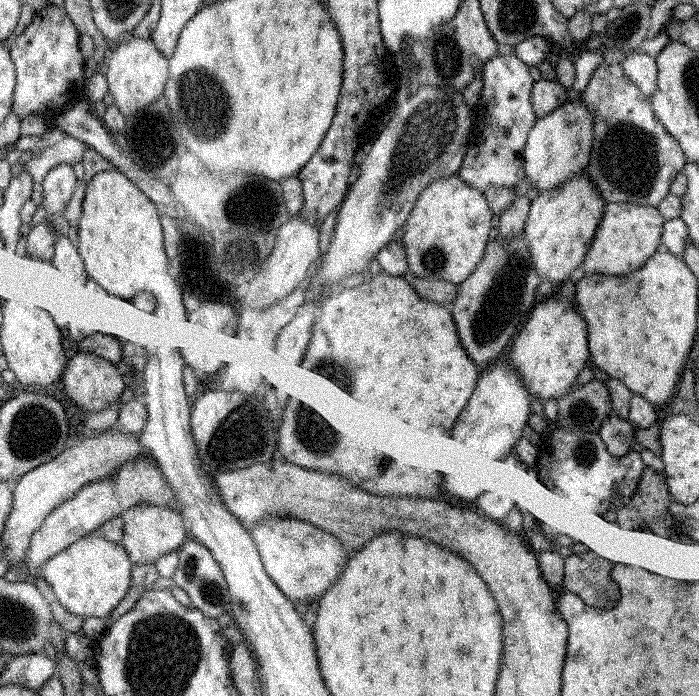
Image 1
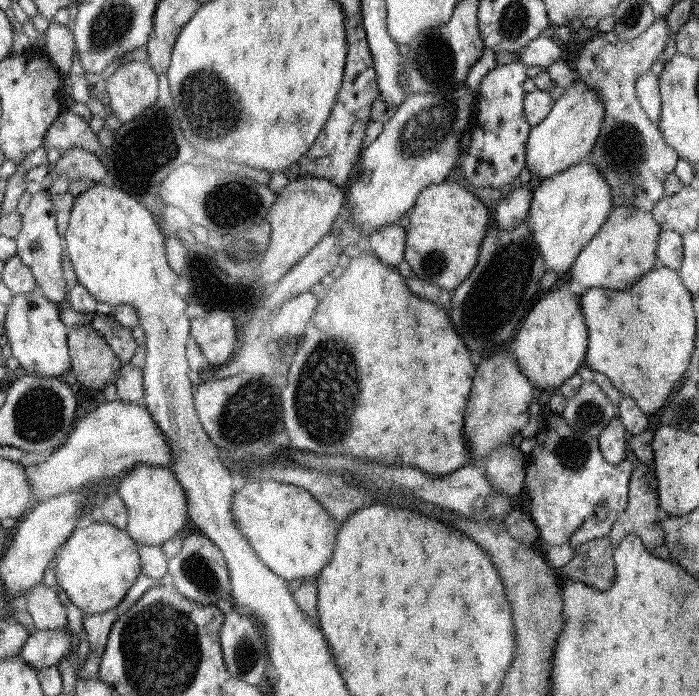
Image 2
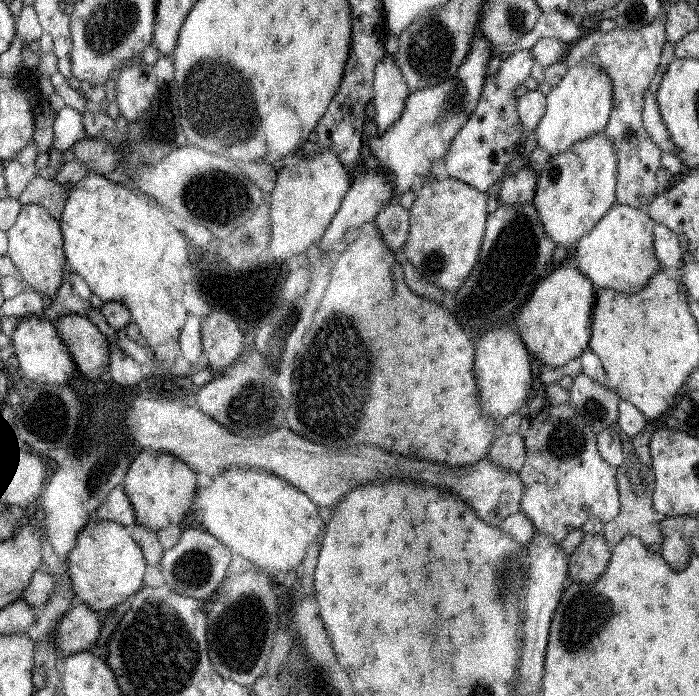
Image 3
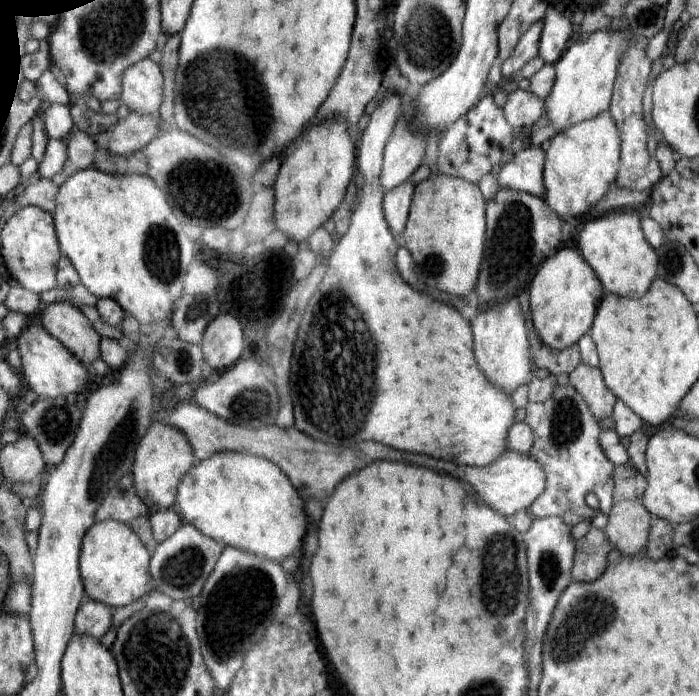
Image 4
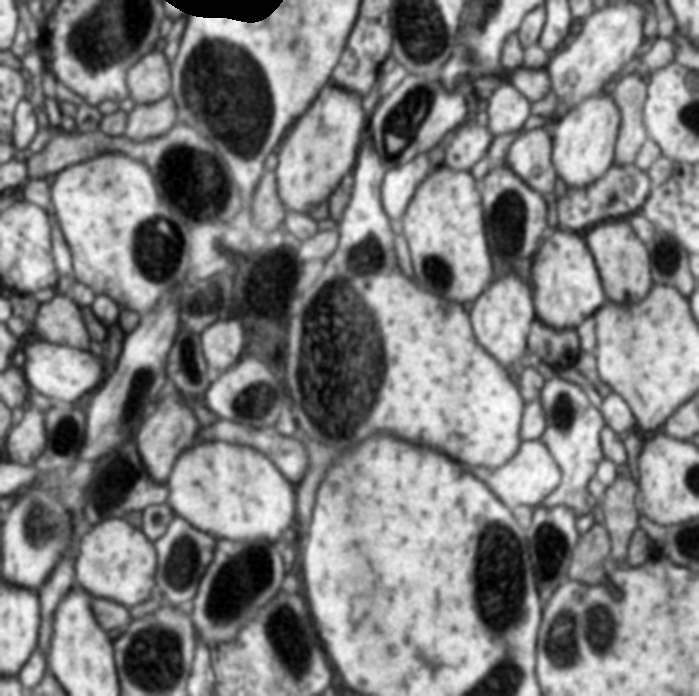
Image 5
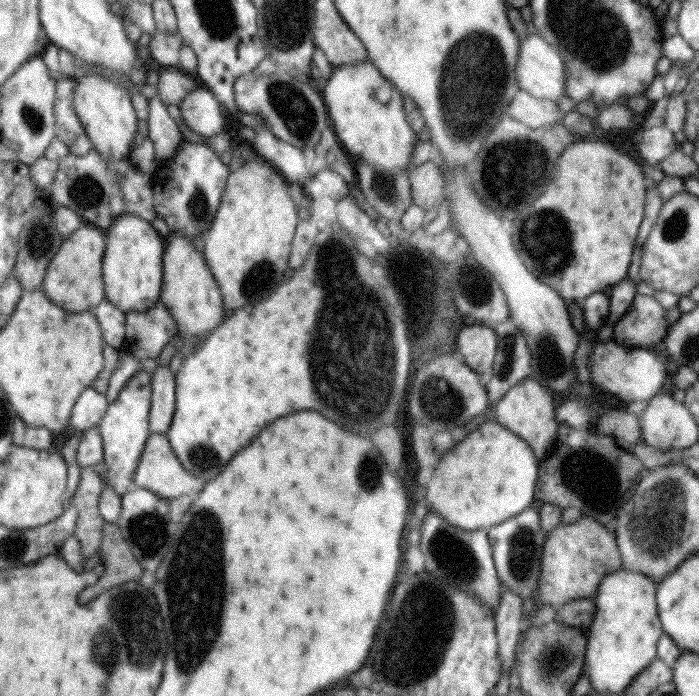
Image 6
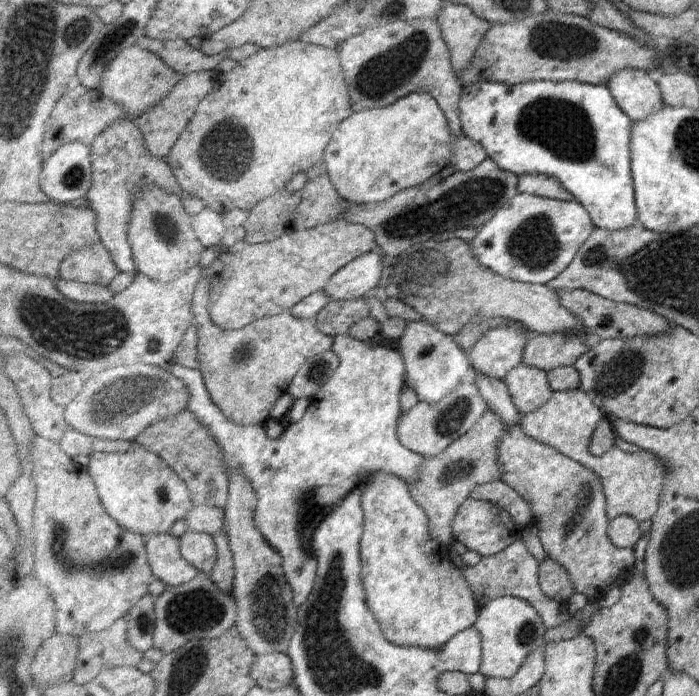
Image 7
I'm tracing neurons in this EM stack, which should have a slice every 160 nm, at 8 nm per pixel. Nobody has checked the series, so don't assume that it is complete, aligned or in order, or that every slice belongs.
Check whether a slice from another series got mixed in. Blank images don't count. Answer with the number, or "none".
7

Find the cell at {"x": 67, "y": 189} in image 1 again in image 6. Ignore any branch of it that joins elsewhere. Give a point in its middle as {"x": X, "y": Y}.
{"x": 680, "y": 254}

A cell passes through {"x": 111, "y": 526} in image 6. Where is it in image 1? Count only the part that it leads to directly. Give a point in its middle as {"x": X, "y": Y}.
{"x": 588, "y": 576}

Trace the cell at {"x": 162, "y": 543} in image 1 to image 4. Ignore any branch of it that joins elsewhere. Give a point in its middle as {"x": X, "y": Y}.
{"x": 164, "y": 458}

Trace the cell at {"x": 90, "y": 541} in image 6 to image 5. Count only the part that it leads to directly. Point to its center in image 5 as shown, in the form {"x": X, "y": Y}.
{"x": 622, "y": 519}

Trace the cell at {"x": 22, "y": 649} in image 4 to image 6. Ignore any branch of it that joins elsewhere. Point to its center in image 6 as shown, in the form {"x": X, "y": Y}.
{"x": 692, "y": 604}

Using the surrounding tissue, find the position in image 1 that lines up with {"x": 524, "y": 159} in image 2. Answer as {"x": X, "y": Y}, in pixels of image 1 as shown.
{"x": 528, "y": 149}

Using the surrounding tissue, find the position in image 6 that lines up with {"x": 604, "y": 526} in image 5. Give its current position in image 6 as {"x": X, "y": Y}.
{"x": 94, "y": 526}

